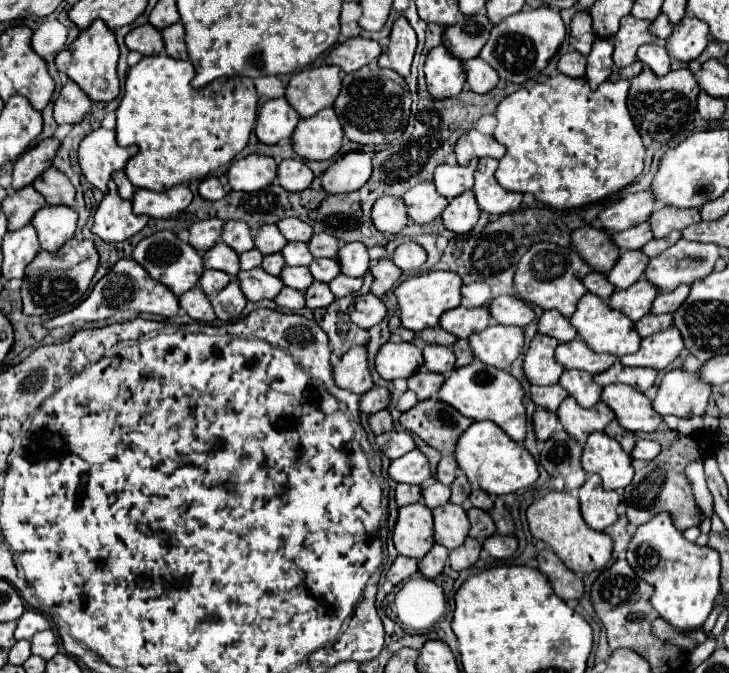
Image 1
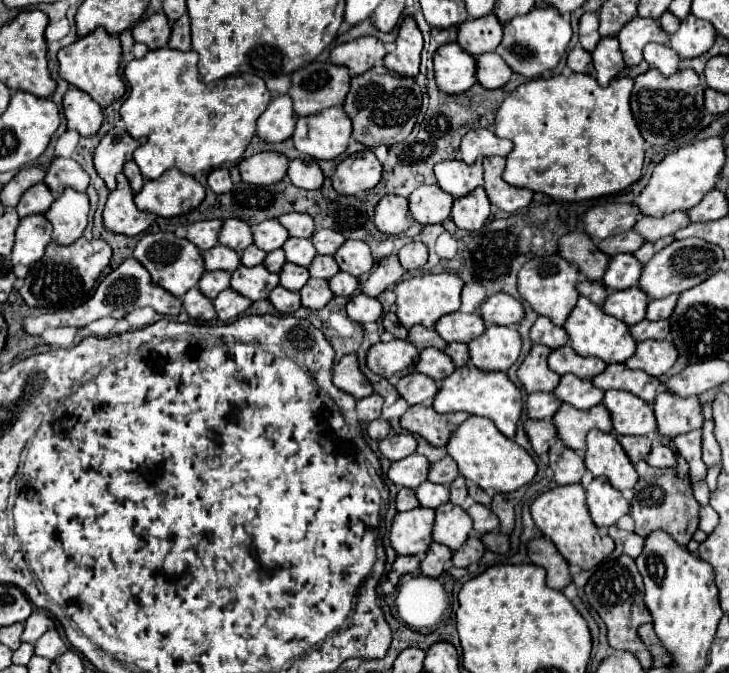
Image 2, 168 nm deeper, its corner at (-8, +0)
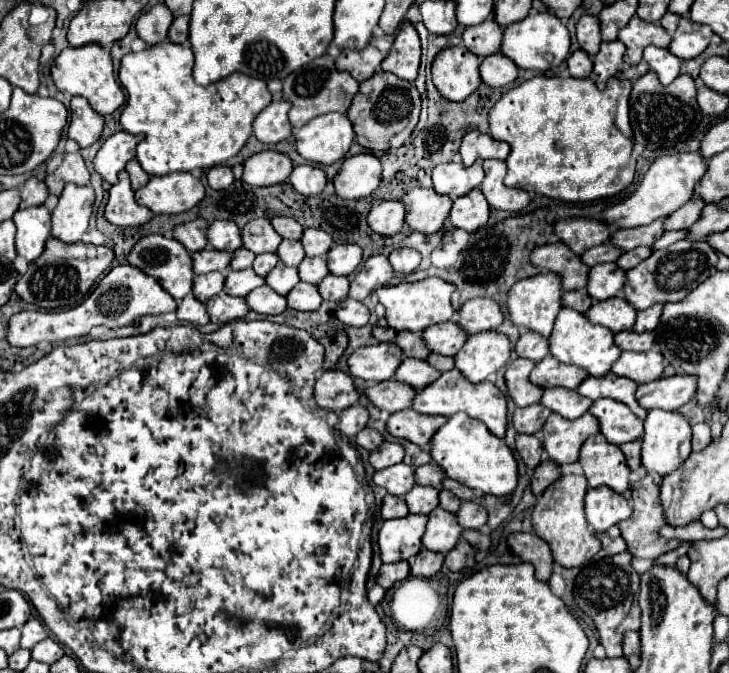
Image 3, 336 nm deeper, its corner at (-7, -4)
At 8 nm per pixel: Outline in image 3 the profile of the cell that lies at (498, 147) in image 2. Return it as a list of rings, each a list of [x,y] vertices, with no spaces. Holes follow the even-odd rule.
[[[469,131],[465,133],[459,149],[463,157],[463,165],[471,165],[477,157],[481,159],[505,159],[509,155],[509,145],[503,141],[491,139],[487,133]]]

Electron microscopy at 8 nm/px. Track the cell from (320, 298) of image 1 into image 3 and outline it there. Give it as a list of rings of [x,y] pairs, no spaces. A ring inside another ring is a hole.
[[[297,283],[295,289],[291,289],[291,293],[287,295],[287,303],[291,309],[297,311],[315,311],[321,305],[321,295],[317,291],[317,285],[311,283]]]

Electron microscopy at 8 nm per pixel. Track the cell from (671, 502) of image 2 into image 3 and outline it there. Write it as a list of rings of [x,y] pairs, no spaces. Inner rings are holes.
[[[647,473],[641,481],[637,481],[633,485],[633,515],[629,519],[625,519],[623,523],[619,523],[619,529],[621,529],[621,537],[625,539],[629,551],[635,555],[635,557],[643,557],[643,559],[657,559],[659,555],[667,553],[667,551],[673,551],[681,545],[679,539],[673,539],[673,541],[667,541],[659,535],[659,529],[663,525],[667,525],[665,517],[663,517],[663,505],[661,505],[661,497],[659,497],[659,487],[655,483],[655,479],[651,477],[651,473]]]

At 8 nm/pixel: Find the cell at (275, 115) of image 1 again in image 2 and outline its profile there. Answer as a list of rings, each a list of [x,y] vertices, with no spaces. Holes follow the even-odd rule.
[[[288,95],[274,97],[266,111],[258,117],[258,137],[266,143],[280,143],[292,137],[296,125],[296,113],[292,111],[292,99]]]

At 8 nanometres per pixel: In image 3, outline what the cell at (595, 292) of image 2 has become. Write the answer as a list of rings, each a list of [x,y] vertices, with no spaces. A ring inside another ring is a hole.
[[[565,291],[563,293],[563,303],[565,303],[565,307],[571,307],[579,313],[587,313],[593,305],[591,297],[587,297],[587,291]]]

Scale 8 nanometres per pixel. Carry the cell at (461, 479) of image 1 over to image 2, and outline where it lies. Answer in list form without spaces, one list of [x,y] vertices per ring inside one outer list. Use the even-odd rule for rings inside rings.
[[[458,477],[452,485],[450,485],[450,503],[454,505],[462,505],[466,501],[466,483],[464,483],[464,477]]]

